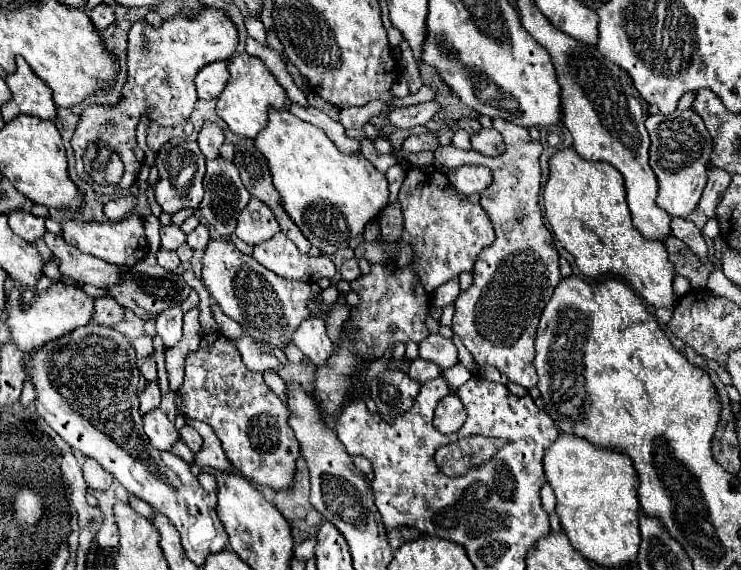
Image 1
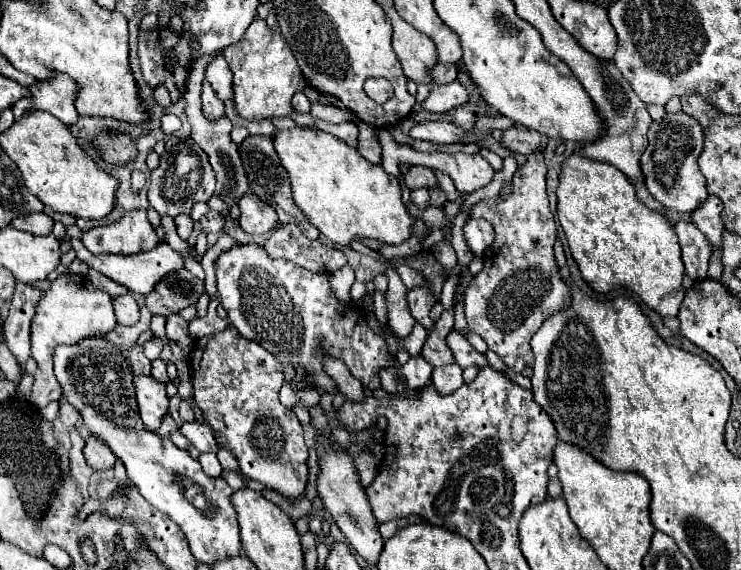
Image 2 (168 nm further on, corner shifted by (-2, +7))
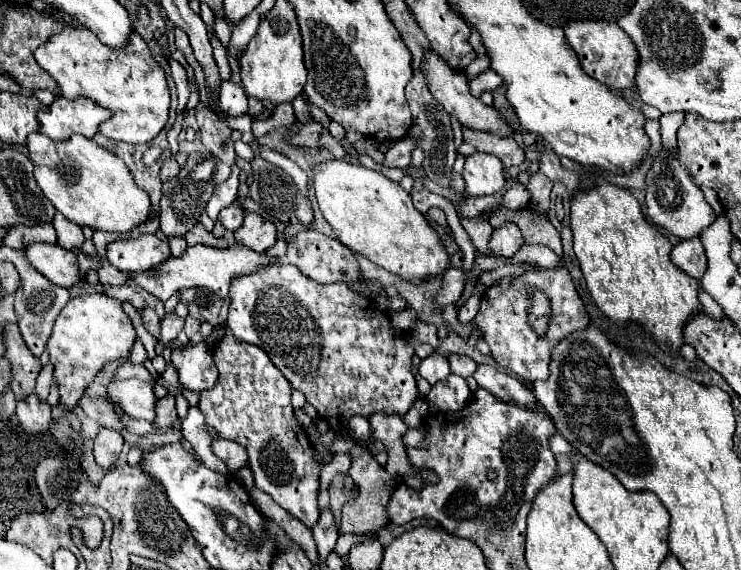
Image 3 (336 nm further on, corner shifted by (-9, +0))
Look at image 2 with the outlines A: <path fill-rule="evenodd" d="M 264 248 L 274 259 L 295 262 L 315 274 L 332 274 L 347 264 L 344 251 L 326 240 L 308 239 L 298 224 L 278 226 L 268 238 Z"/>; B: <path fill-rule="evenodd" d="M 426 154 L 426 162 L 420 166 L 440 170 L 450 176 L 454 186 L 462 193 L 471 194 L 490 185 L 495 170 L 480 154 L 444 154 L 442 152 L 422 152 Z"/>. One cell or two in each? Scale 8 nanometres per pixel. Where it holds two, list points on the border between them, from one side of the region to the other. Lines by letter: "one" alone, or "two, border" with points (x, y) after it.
A: one
B: one

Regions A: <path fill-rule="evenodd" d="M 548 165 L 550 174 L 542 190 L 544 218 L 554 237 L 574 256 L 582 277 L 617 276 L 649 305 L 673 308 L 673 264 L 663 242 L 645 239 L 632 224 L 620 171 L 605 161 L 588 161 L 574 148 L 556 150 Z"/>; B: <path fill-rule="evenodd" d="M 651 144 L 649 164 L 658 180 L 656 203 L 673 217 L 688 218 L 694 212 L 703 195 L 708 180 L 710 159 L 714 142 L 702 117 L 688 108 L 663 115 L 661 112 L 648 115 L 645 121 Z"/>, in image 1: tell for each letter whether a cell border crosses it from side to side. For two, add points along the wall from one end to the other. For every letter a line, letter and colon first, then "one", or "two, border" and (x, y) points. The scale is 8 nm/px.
A: one
B: one

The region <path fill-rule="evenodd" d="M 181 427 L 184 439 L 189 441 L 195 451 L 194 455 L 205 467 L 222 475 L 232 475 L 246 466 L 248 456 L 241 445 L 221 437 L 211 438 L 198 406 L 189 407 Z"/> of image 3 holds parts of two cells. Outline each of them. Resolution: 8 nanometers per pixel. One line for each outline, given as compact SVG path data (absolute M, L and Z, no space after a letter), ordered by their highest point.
M190 406L187 416L182 420L181 431L185 440L193 447L194 455L205 467L222 475L230 475L225 463L212 453L212 438L206 430L205 418L198 406Z
M217 437L217 439L212 439L211 450L215 456L221 459L222 463L225 463L230 475L247 464L248 456L245 449L234 441Z

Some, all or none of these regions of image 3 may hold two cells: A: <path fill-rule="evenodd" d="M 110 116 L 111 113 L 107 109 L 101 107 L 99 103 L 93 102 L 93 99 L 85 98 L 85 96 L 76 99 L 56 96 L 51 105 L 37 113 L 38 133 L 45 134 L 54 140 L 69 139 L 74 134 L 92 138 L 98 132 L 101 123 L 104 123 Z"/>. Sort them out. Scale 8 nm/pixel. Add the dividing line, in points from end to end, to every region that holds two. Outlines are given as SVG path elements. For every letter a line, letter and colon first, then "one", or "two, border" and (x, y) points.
A: one

